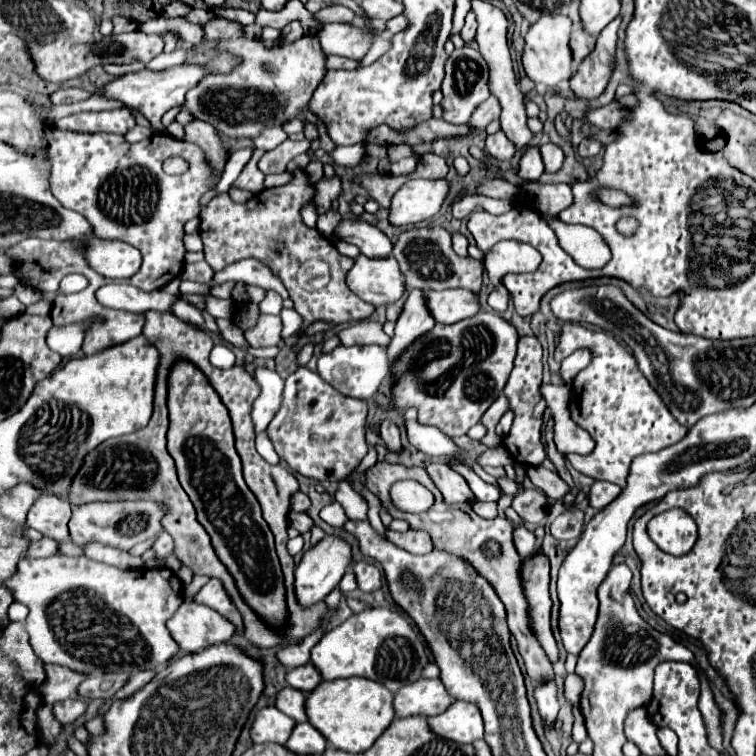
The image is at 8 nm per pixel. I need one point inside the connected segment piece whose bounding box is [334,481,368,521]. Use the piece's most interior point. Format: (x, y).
(355, 507)

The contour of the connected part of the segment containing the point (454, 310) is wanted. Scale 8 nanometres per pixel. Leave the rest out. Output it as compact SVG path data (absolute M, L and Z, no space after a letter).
M466 289L430 291L426 293L426 307L430 309L436 323L444 323L444 325L454 325L480 311L478 295Z

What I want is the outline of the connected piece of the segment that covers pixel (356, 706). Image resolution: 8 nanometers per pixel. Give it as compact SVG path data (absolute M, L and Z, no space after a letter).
M364 677L322 681L322 685L318 685L318 689L306 697L306 715L308 723L316 727L336 749L362 753L372 747L372 743L394 719L392 699L394 695L384 685Z

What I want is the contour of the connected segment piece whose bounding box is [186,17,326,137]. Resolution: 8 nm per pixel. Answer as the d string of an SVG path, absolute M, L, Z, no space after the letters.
M216 17L204 25L204 43L220 41L216 49L226 49L244 57L244 63L230 75L210 75L200 81L198 87L186 95L186 107L190 113L216 127L230 137L256 137L264 127L282 125L294 119L302 107L310 101L314 89L322 81L324 53L316 37L304 35L296 43L288 45L284 39L242 39L242 25Z

